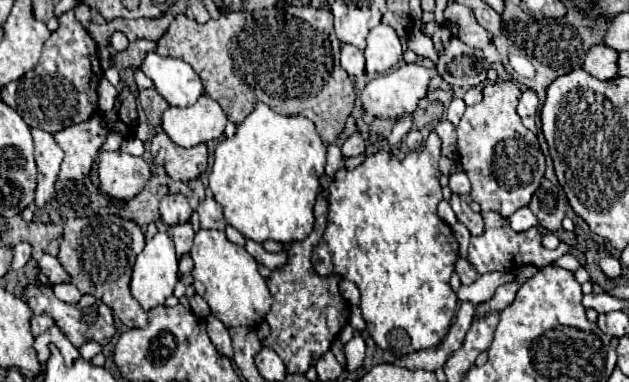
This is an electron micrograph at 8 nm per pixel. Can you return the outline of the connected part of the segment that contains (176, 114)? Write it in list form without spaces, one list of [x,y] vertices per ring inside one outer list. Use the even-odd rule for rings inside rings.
[[[201,96],[197,104],[189,108],[171,106],[163,114],[161,128],[169,138],[183,148],[197,146],[201,142],[217,140],[223,136],[227,124],[227,114],[209,96]]]

